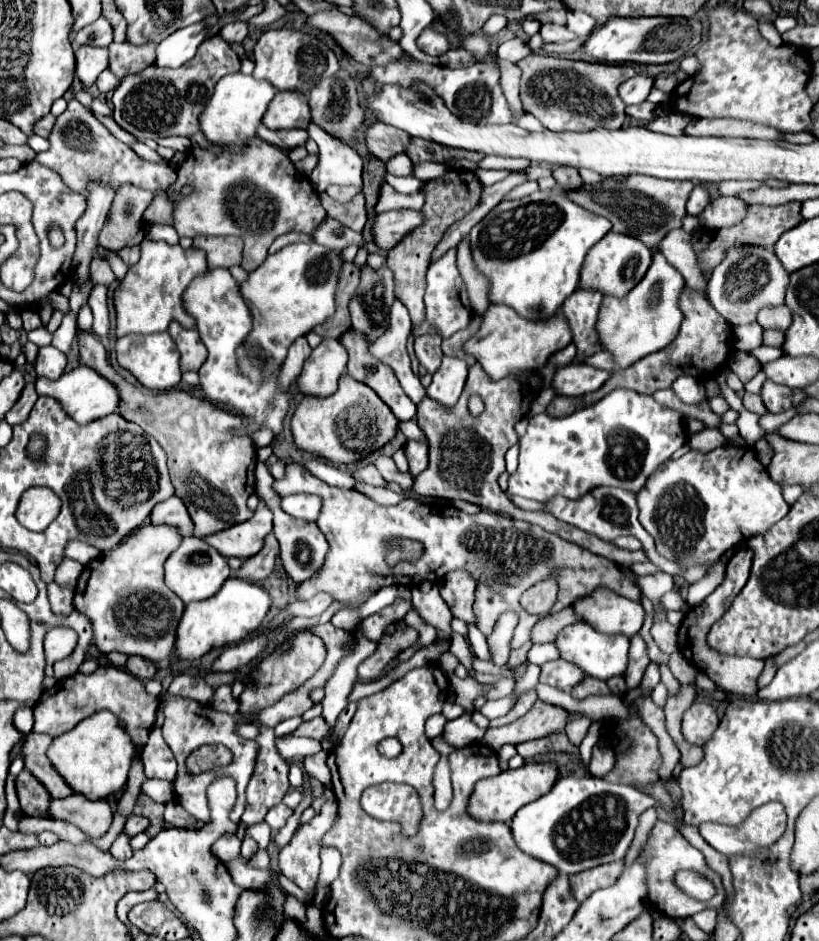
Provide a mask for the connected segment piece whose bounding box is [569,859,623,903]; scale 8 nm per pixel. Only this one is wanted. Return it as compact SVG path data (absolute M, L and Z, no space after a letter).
M615 861L603 867L593 867L589 871L583 871L579 875L571 875L569 883L571 883L571 893L575 895L575 899L579 903L583 903L591 893L595 893L597 889L609 887L611 883L615 883L615 879L619 877L619 871L623 871L623 861Z

